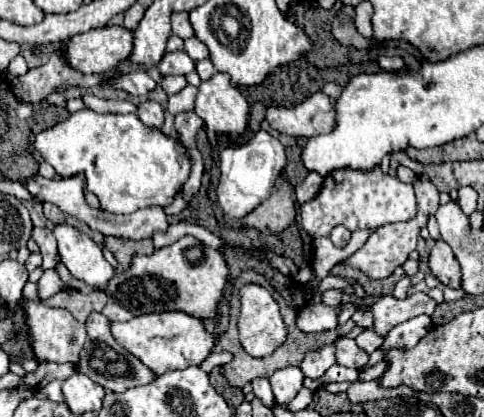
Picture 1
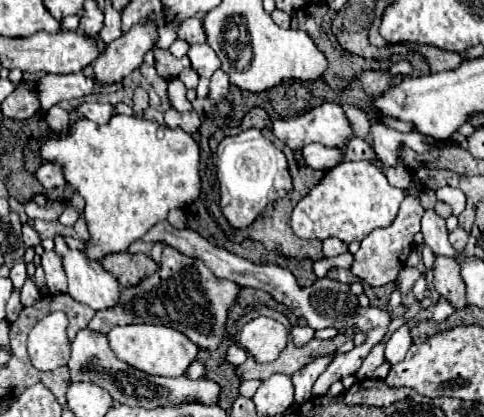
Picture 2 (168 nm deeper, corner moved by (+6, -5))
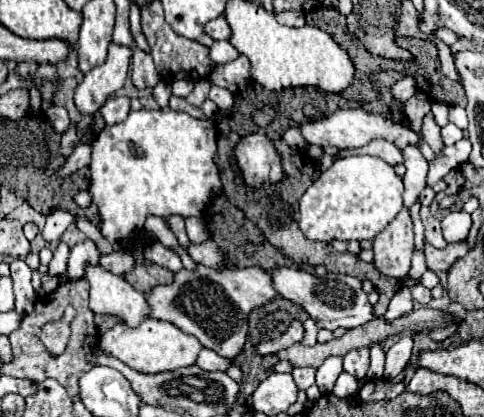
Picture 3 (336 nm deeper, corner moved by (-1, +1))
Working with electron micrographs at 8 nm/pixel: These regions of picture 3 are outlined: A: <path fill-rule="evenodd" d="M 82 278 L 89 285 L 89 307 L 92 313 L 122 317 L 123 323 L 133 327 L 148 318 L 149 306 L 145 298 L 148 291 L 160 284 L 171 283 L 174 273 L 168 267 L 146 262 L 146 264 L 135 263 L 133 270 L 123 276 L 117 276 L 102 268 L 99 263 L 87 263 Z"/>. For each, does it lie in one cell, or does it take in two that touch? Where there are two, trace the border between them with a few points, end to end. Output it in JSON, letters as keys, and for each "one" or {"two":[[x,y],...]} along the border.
{"A":{"two":[[123,276],[133,287],[144,295]]}}

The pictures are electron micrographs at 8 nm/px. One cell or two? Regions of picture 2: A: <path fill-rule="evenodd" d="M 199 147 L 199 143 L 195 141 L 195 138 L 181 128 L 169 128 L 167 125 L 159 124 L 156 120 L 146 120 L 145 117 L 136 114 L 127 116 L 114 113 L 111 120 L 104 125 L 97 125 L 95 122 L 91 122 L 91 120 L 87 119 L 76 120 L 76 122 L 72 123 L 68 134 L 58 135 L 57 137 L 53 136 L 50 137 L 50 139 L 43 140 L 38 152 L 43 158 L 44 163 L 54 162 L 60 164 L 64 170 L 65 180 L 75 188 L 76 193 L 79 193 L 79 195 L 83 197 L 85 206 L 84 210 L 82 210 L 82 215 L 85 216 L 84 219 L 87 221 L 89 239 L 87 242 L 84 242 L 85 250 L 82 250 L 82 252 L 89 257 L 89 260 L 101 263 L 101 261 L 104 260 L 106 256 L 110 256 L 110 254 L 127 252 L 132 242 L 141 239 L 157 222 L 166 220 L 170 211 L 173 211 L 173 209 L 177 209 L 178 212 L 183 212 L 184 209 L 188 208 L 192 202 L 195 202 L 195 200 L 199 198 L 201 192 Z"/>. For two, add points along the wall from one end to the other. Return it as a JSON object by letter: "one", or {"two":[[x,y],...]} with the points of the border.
{"A":"one"}

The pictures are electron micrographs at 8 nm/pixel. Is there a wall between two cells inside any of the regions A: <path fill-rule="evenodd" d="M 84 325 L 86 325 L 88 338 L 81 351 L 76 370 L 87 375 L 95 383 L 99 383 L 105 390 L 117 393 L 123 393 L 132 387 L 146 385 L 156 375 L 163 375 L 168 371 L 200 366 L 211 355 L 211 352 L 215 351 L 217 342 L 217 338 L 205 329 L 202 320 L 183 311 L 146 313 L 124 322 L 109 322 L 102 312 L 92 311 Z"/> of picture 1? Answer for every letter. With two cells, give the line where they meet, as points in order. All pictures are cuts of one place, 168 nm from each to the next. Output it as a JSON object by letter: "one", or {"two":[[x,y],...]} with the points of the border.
{"A":{"two":[[110,322],[109,329],[113,338],[138,358],[155,375]]}}

